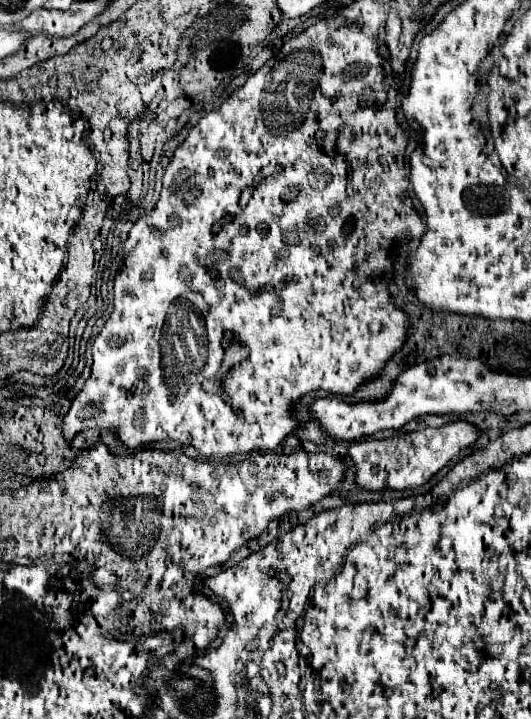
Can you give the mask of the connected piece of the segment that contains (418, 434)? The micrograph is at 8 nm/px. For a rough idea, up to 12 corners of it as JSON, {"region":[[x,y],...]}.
{"region":[[468,422],[352,442],[364,490],[422,486],[478,440]]}

